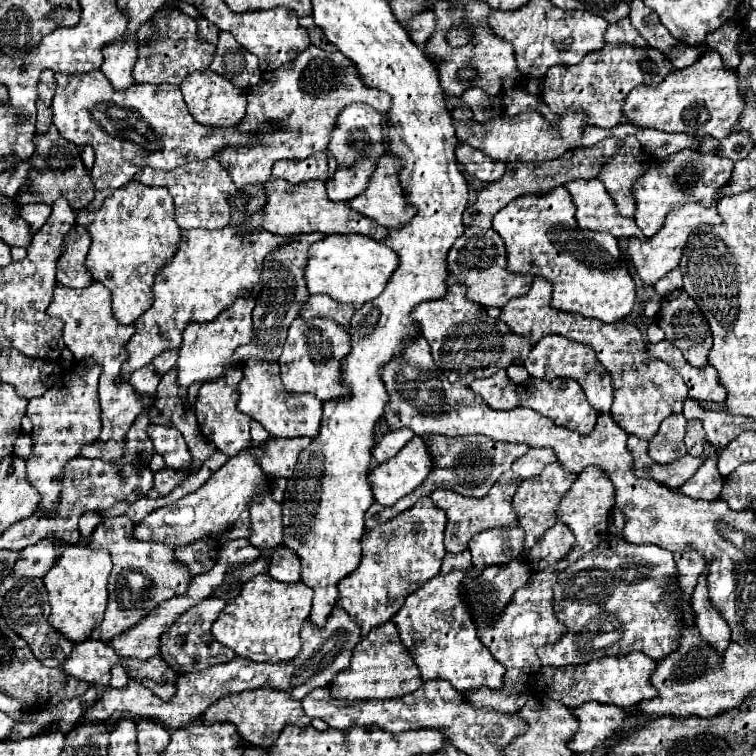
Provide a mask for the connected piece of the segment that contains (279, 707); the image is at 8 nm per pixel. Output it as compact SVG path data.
M255 689L255 691L243 691L243 693L231 693L227 697L221 697L213 705L207 707L207 711L201 715L201 721L205 725L211 723L233 723L237 727L237 733L249 741L255 747L269 749L283 731L283 725L309 725L309 717L305 715L299 701L295 701L287 691L273 691L273 689Z

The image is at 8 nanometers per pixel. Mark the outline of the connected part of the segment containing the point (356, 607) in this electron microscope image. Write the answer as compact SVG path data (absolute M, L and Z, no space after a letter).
M423 497L411 509L363 535L363 561L339 583L339 587L343 587L339 607L359 625L361 639L367 637L371 629L387 623L401 609L409 593L439 575L443 555L447 553L443 547L445 523L447 517L443 509L437 509L429 497Z

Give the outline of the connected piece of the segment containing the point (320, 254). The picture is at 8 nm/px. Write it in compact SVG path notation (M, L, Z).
M327 235L309 249L307 263L307 287L311 295L323 293L339 303L353 303L355 307L379 297L395 269L399 257L383 243L377 243L365 235Z

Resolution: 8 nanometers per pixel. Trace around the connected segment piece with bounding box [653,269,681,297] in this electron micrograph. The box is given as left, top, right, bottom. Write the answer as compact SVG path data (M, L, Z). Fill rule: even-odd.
M673 269L671 273L667 273L663 279L659 279L655 285L655 291L661 295L661 297L665 297L667 293L671 293L671 291L675 291L675 289L681 289L681 273L679 273L679 269Z

